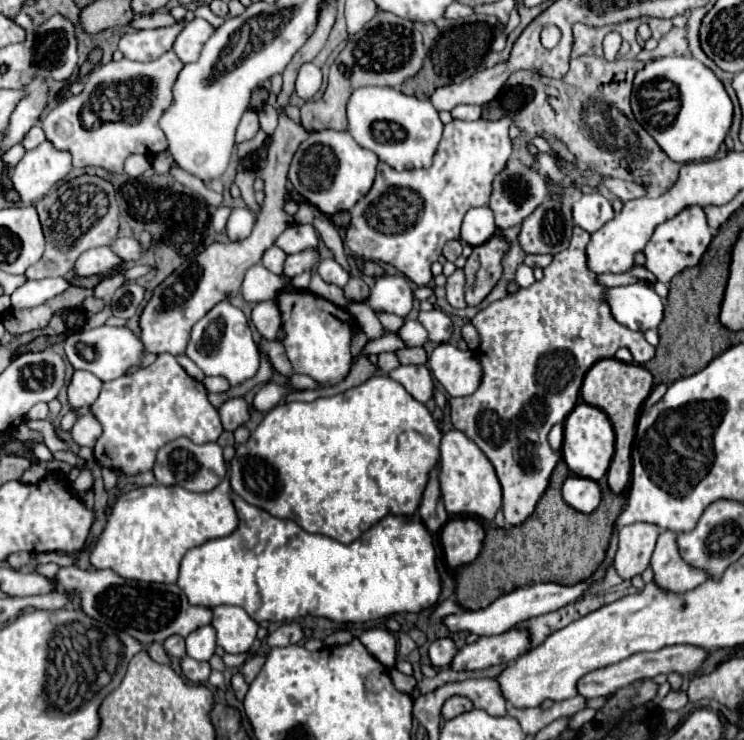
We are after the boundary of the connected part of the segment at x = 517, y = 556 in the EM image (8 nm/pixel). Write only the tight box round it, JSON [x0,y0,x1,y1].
[456,461,626,609]

